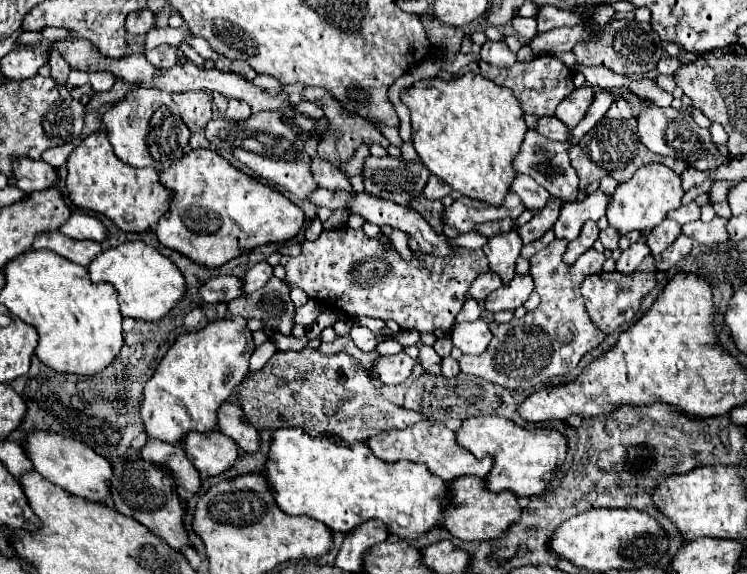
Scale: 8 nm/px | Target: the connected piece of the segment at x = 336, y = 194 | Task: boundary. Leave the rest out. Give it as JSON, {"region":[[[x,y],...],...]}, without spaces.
{"region":[[[316,188],[314,194],[310,194],[308,200],[310,200],[312,204],[316,204],[316,206],[324,206],[324,208],[330,208],[330,210],[346,210],[348,214],[358,214],[358,216],[362,216],[366,222],[376,224],[376,226],[392,226],[392,228],[398,228],[398,230],[410,234],[410,236],[418,242],[418,246],[420,246],[420,250],[422,250],[424,254],[438,254],[438,256],[450,256],[450,254],[454,254],[454,248],[450,246],[448,238],[446,238],[444,234],[438,236],[438,234],[424,222],[424,218],[422,218],[414,208],[410,208],[410,206],[400,206],[400,204],[394,204],[394,202],[390,202],[390,200],[378,200],[378,198],[374,198],[374,196],[370,196],[370,194],[364,194],[364,192],[362,192],[362,194],[352,194],[352,192],[326,190],[326,188]]]}

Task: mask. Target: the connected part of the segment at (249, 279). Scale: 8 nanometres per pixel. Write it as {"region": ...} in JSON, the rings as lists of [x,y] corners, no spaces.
{"region":[[[260,262],[256,266],[252,266],[244,278],[244,294],[254,292],[256,288],[262,288],[268,280],[272,278],[272,266],[268,262]]]}

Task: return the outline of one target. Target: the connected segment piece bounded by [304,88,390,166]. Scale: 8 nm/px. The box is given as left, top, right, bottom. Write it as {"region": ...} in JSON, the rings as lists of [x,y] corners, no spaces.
{"region":[[[304,88],[304,100],[316,102],[316,104],[324,110],[324,114],[328,116],[328,120],[330,120],[328,130],[322,134],[322,140],[318,142],[318,154],[320,154],[320,158],[332,162],[334,166],[340,166],[340,164],[344,164],[346,160],[350,160],[350,158],[354,156],[356,148],[358,148],[362,142],[366,142],[366,144],[378,142],[378,144],[382,144],[384,148],[390,144],[390,142],[380,134],[380,130],[378,130],[372,122],[368,124],[366,118],[358,118],[358,116],[354,116],[354,114],[342,110],[342,104],[340,104],[336,98],[332,98],[328,90],[322,90],[322,88]]]}

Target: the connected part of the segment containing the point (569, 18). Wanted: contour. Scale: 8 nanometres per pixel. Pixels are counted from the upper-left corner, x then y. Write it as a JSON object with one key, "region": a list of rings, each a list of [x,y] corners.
{"region":[[[542,6],[538,10],[538,30],[536,34],[544,34],[552,28],[558,28],[558,26],[574,26],[574,24],[584,24],[584,18],[578,16],[576,12],[570,12],[570,10],[560,10],[560,8],[554,8],[554,6]]]}

